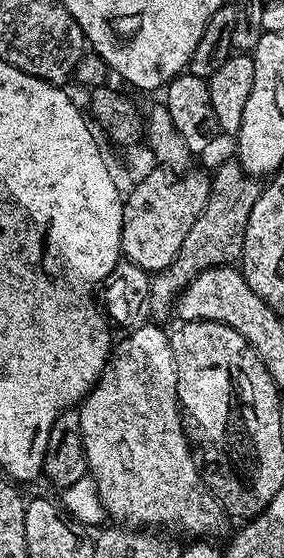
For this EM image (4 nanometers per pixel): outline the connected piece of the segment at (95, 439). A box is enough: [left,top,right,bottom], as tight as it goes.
[79,326,226,537]

